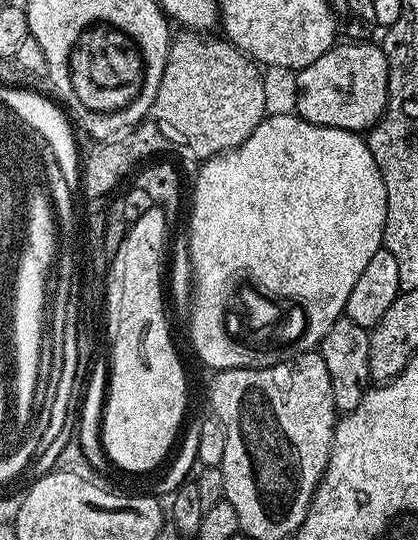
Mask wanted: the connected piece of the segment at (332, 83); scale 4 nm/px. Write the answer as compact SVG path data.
M348 42L345 46L333 45L314 64L302 68L296 74L299 96L296 97L297 107L308 105L306 117L308 121L319 126L329 126L339 130L368 132L381 118L385 117L388 108L388 60L379 45L368 42Z

